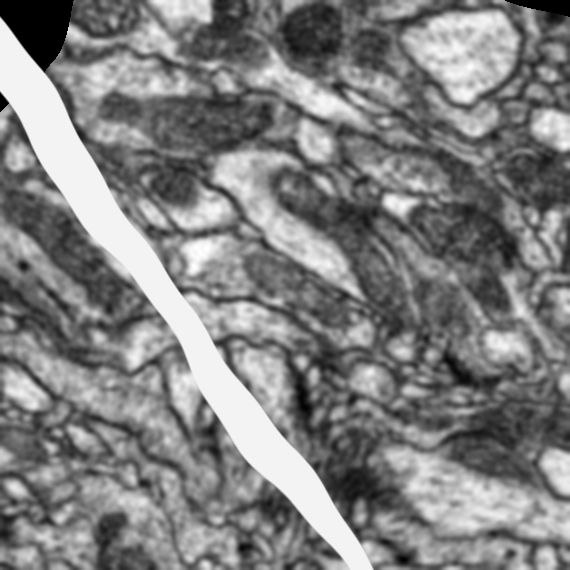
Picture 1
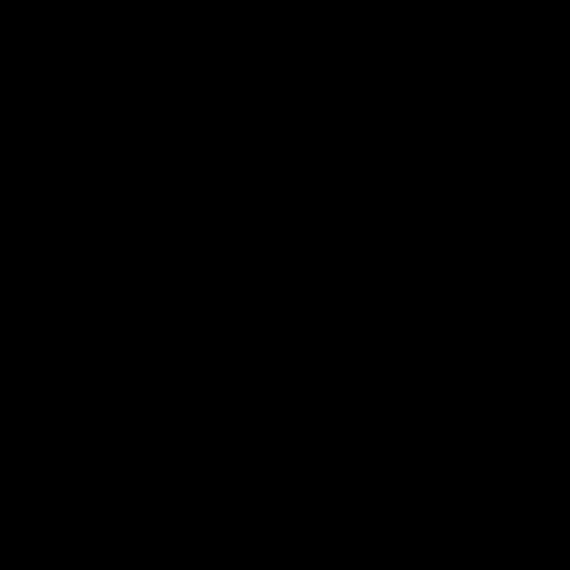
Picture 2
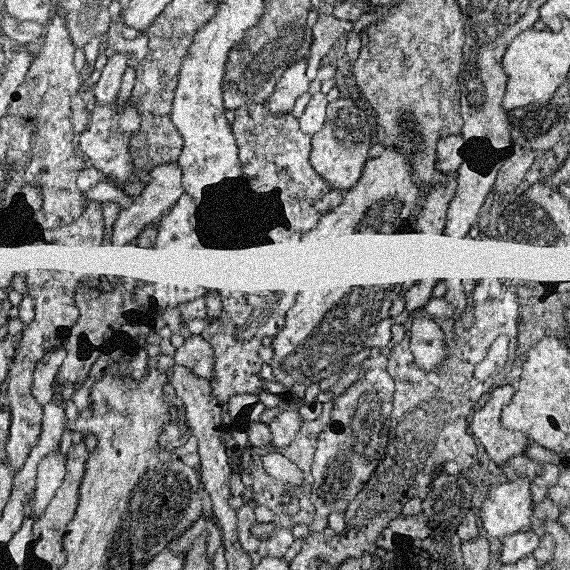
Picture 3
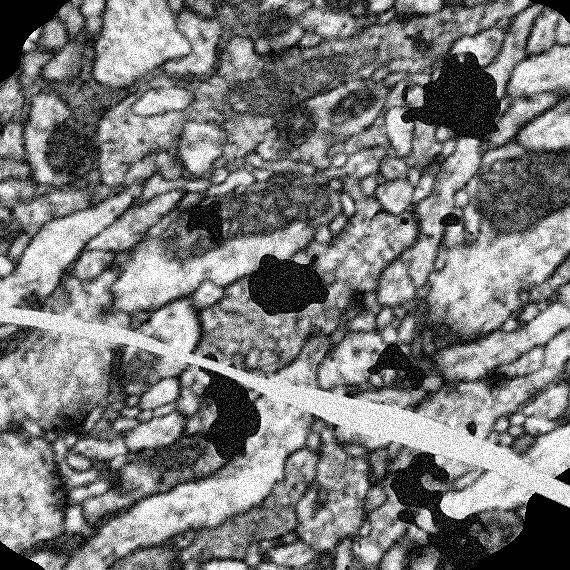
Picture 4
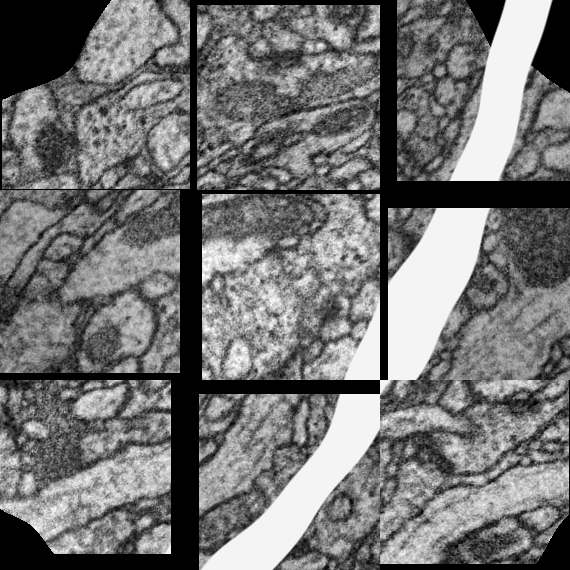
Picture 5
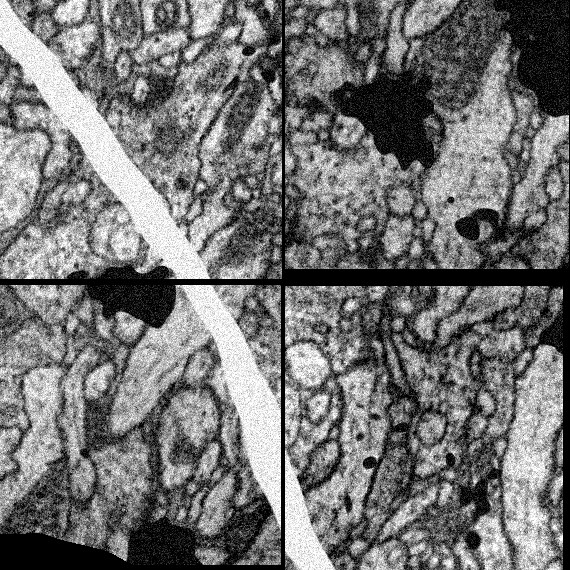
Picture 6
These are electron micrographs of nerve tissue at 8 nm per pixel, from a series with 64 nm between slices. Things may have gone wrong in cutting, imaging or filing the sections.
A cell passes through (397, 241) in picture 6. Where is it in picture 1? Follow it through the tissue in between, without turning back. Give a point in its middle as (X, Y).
(376, 381)

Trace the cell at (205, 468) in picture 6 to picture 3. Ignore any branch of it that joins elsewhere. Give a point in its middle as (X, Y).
(314, 119)

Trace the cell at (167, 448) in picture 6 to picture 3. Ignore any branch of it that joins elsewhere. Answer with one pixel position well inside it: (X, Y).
(339, 152)

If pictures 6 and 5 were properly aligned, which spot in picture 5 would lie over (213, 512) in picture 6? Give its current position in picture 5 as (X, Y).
(82, 411)

